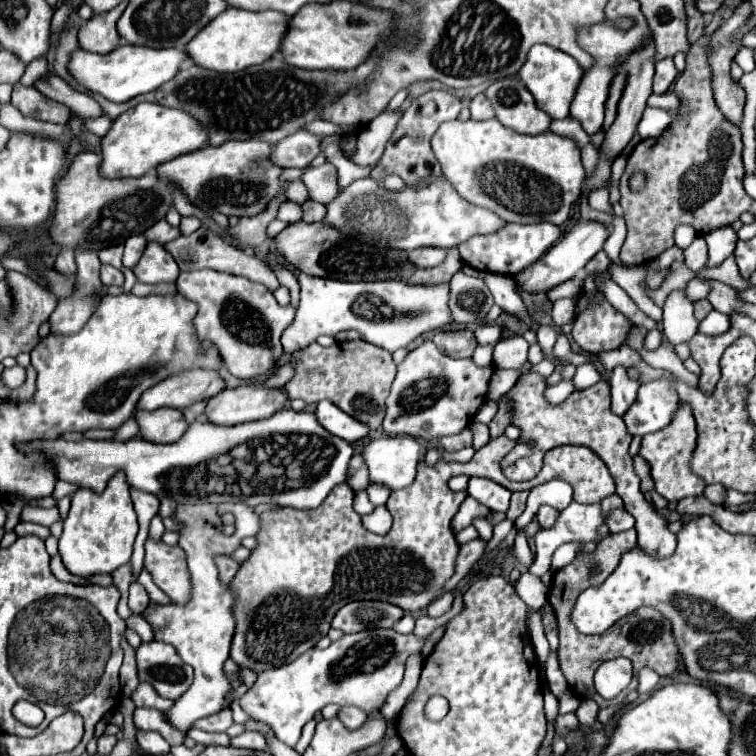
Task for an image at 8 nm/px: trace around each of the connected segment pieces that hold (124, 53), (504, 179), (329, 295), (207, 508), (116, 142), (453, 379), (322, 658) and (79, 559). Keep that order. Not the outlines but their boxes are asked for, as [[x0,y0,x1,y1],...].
[[68,45,190,103],[432,119,586,225],[282,275,450,353],[142,503,242,733],[102,103,208,177],[382,341,494,439],[240,627,444,747],[60,473,138,579]]

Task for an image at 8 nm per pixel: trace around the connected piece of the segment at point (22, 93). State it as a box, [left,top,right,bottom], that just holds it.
[10,83,70,125]

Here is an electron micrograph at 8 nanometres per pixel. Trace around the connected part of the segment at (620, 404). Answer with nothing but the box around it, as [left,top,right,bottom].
[610,365,640,417]

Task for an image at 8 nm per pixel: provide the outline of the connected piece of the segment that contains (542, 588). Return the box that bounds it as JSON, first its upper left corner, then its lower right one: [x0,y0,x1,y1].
[514,573,548,609]

